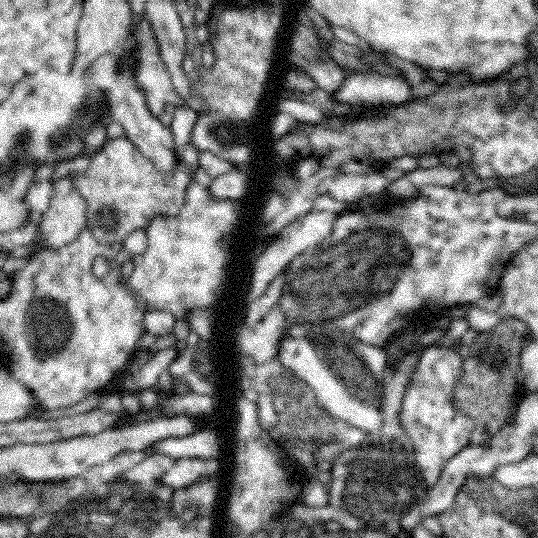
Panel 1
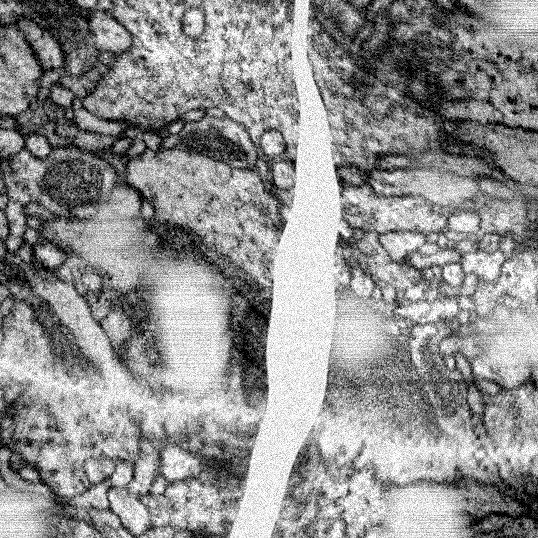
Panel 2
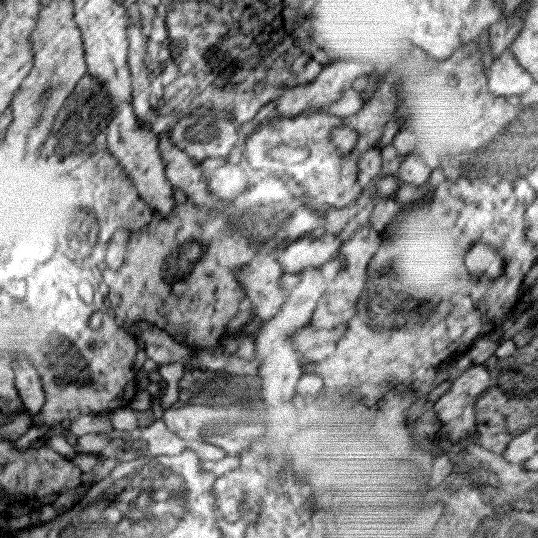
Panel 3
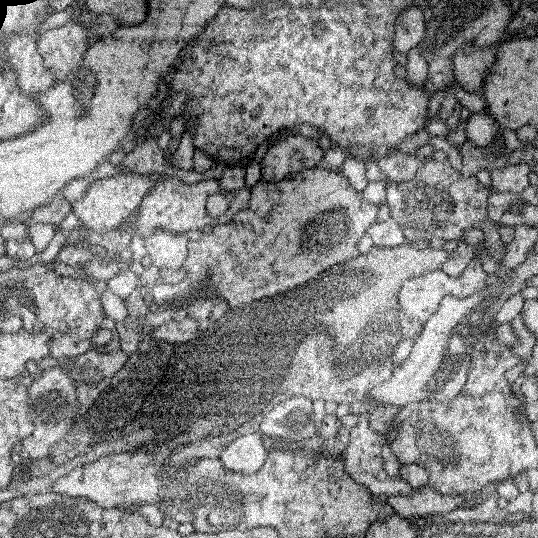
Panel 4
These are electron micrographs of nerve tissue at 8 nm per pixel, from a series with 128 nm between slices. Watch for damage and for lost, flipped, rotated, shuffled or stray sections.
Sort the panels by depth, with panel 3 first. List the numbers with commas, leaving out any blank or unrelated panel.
3, 1, 4, 2

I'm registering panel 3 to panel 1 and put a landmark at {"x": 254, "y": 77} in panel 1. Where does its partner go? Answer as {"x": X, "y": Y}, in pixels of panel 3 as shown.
{"x": 208, "y": 59}

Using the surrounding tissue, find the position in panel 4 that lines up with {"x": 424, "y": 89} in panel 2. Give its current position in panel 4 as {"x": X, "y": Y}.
{"x": 114, "y": 97}

